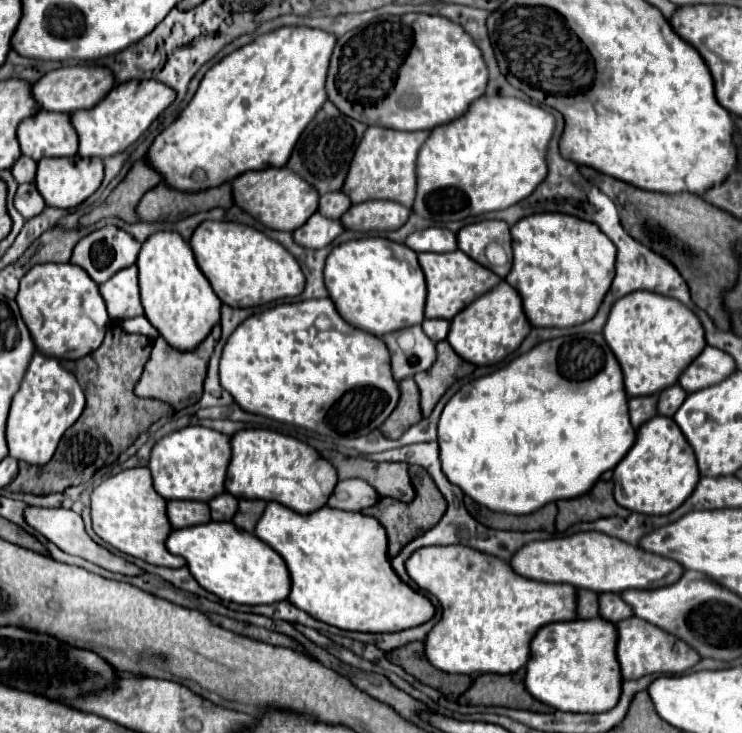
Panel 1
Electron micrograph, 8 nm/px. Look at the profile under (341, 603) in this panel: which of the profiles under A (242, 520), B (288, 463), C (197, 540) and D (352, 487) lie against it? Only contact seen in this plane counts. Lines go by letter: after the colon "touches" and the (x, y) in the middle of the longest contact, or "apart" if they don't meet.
A: touches (259, 517)
B: touches (293, 509)
C: touches (281, 558)
D: touches (343, 509)

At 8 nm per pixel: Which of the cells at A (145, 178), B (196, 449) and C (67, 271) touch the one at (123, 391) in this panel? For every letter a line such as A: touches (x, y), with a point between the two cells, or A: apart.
A: apart
B: apart
C: touches (92, 352)

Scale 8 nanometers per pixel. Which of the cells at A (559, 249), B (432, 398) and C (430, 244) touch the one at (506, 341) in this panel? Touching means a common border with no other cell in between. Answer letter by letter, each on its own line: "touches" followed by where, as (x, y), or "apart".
A: touches (521, 301)
B: touches (455, 351)
C: apart

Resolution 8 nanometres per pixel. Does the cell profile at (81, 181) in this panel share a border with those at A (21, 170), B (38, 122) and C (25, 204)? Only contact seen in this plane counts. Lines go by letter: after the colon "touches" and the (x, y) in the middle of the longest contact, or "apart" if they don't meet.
A: touches (36, 171)
B: touches (56, 156)
C: touches (40, 193)

